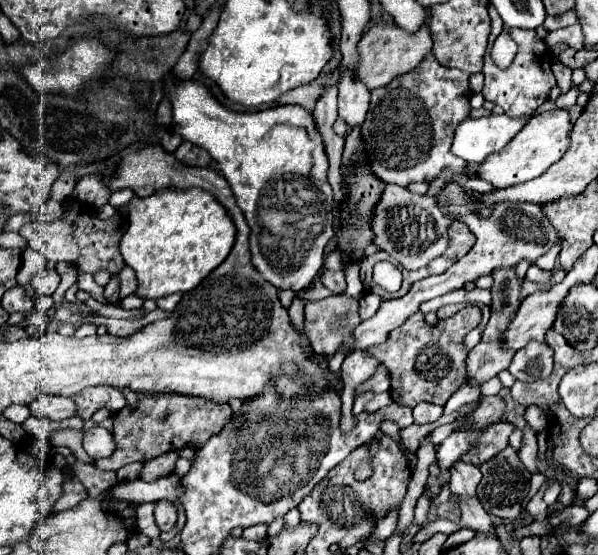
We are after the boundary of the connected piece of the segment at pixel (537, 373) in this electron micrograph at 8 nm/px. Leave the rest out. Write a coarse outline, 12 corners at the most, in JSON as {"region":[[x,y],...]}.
{"region":[[531,340],[515,352],[509,372],[521,382],[545,380],[555,354]]}

